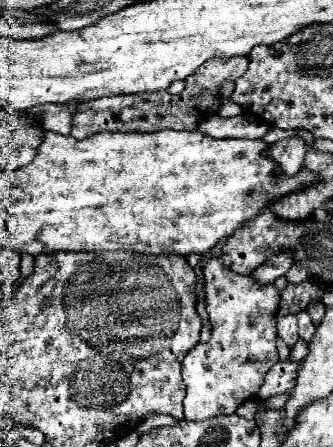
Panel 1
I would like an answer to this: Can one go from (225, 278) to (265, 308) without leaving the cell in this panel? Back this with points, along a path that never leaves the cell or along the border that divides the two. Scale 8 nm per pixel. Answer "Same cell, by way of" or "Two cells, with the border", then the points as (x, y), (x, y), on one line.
Same cell, by way of (244, 297), (265, 302)

